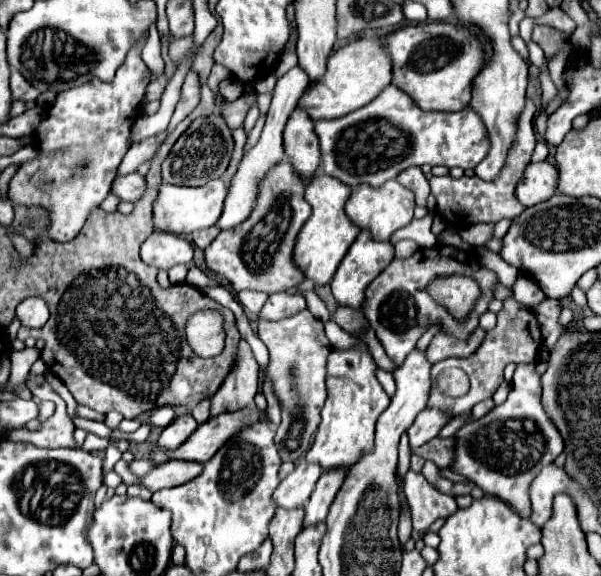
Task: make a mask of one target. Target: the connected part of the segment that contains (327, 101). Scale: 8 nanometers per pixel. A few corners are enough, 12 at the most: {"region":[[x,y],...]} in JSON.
{"region":[[382,37],[328,59],[300,99],[316,119],[344,117],[392,83]]}

